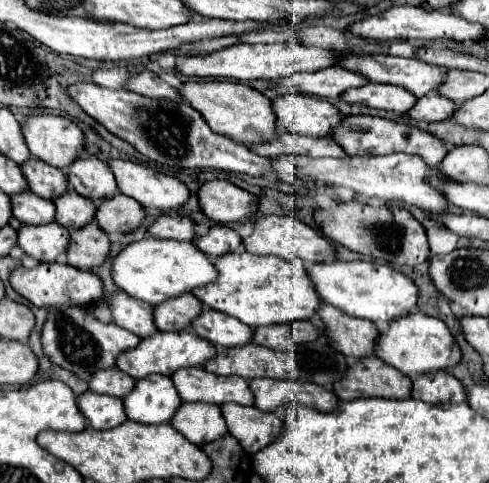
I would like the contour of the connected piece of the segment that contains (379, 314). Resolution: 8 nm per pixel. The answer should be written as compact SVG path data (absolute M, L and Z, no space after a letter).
M333 260L325 264L323 262L313 264L307 270L323 302L333 304L335 308L343 310L349 316L365 318L375 324L389 324L393 320L399 320L411 314L411 310L417 308L419 288L415 286L415 282L387 264L365 262L365 260L361 262Z

